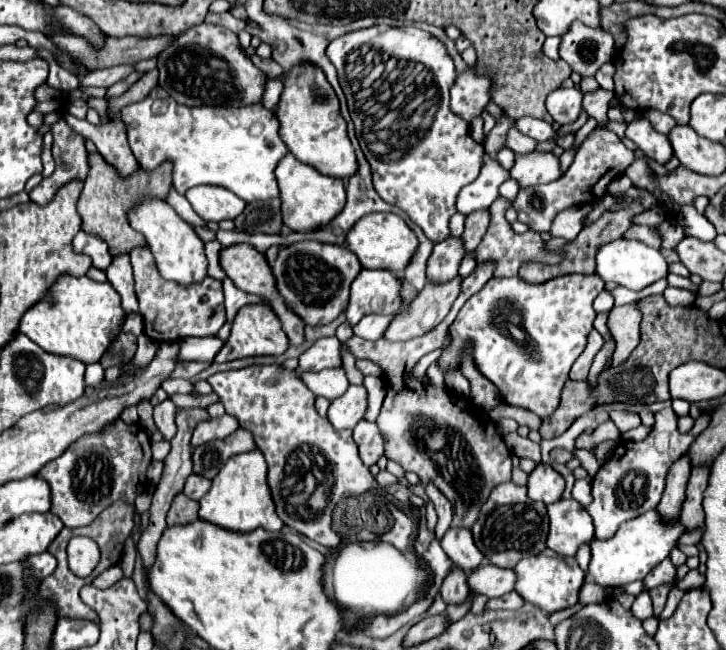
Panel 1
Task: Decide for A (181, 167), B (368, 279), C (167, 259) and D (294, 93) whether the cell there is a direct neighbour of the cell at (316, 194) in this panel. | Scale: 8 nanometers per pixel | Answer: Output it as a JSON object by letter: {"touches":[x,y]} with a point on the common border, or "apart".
{"A":{"touches":[275,175]},"B":"apart","C":"apart","D":{"touches":[316,169]}}

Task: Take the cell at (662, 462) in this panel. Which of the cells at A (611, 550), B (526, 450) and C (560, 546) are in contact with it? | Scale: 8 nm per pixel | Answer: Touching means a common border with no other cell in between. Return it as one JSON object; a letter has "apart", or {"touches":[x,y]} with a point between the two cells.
{"A":{"touches":[622,523]},"B":"apart","C":{"touches":[592,520]}}

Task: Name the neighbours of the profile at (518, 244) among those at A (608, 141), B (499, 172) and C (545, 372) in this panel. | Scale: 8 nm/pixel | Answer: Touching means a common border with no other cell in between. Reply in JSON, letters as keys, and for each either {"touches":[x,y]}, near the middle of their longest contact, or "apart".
{"A":{"touches":[535,231]},"B":{"touches":[492,202]},"C":{"touches":[505,276]}}

